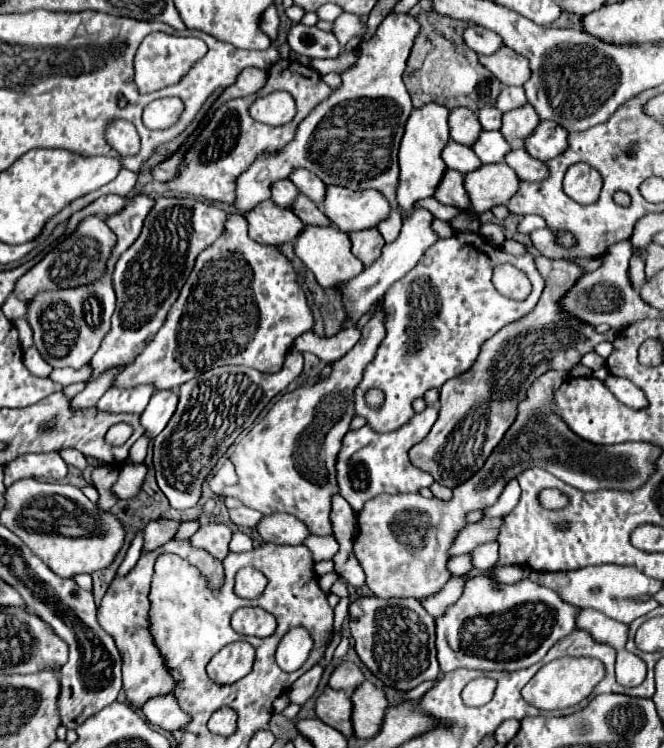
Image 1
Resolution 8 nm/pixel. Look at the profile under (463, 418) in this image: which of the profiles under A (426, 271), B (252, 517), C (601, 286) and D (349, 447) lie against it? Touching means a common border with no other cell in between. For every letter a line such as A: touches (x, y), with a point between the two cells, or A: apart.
A: touches (505, 325)
B: apart
C: touches (570, 315)
D: touches (421, 442)

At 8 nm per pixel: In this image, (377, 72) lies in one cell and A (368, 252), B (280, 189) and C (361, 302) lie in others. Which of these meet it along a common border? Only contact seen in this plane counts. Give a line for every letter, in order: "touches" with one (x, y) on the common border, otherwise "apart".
A: touches (381, 234)
B: touches (272, 184)
C: touches (398, 233)

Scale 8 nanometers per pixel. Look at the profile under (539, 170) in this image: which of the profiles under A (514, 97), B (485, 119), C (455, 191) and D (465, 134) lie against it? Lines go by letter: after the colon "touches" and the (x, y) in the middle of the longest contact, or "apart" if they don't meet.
A: apart
B: apart
C: apart
D: apart

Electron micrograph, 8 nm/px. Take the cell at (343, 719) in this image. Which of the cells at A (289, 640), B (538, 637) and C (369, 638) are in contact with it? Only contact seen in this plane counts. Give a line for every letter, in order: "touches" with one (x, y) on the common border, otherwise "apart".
A: apart
B: apart
C: apart

